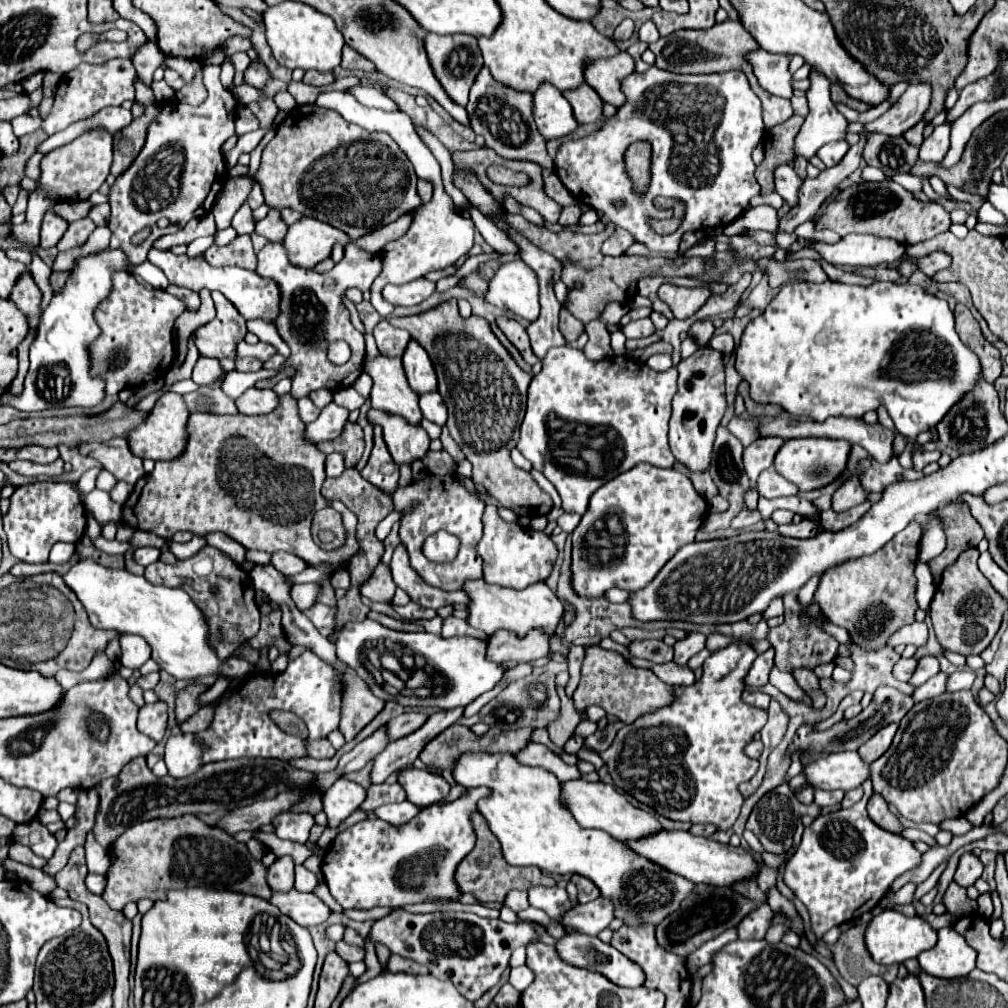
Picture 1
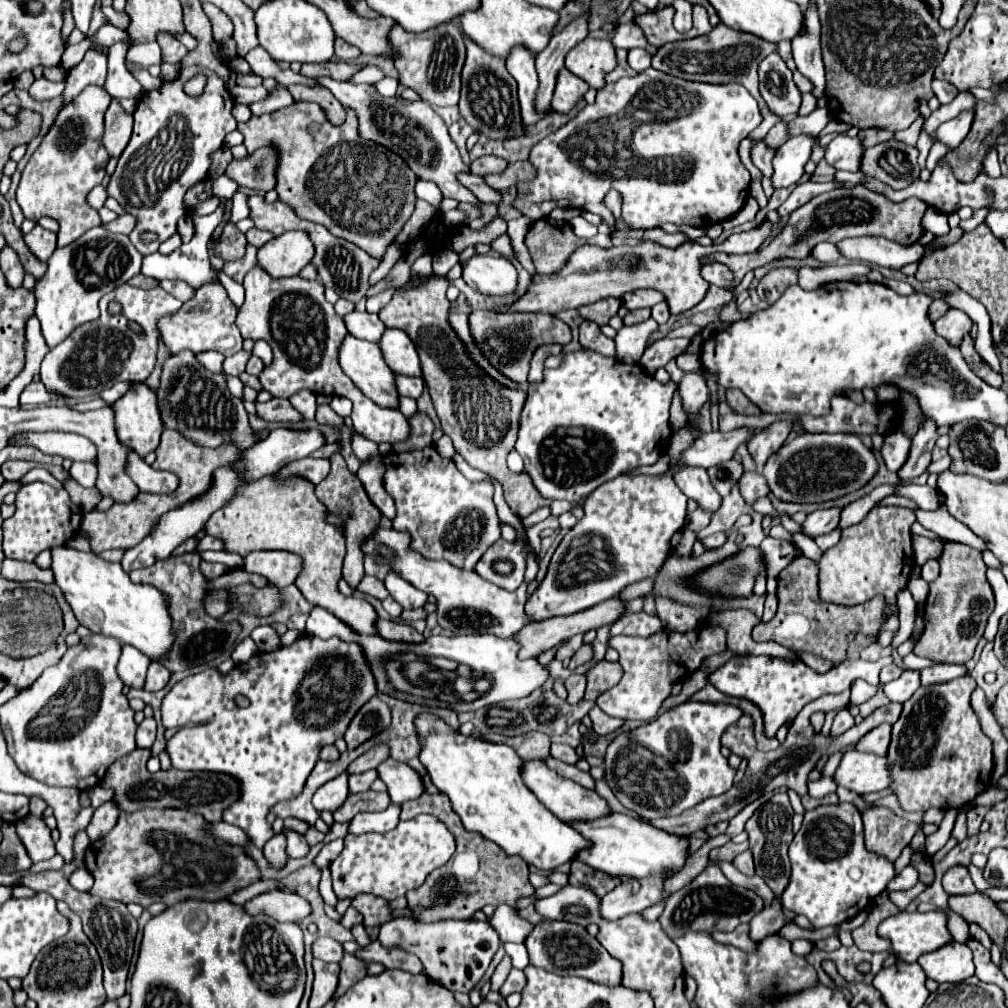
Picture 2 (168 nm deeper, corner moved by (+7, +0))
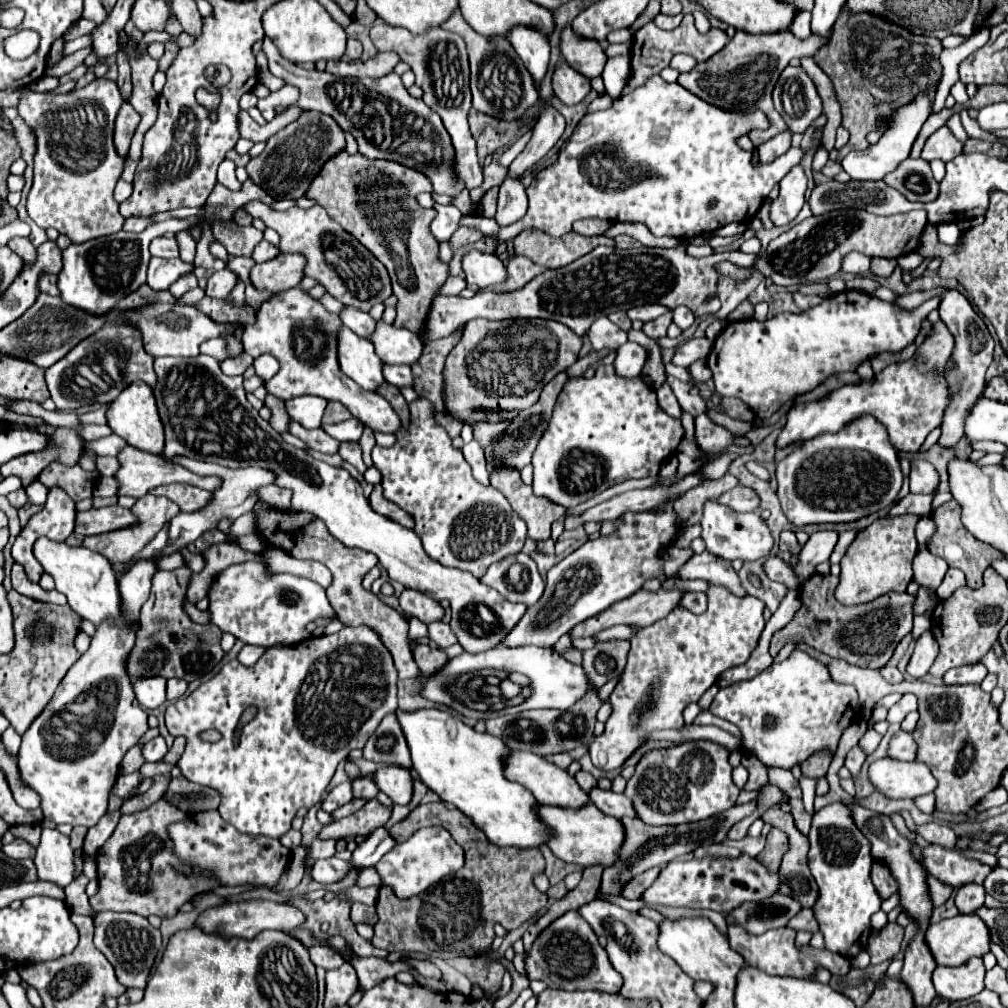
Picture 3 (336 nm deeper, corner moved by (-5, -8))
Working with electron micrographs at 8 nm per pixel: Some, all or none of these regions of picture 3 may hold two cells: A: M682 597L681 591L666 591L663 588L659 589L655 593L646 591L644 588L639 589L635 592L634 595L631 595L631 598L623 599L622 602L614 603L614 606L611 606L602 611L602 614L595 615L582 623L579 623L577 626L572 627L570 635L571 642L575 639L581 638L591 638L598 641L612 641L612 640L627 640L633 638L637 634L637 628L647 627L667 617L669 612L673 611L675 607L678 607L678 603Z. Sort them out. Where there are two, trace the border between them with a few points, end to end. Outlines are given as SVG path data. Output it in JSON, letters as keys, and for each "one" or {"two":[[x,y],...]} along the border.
{"A":{"two":[[636,628],[625,624],[615,624],[612,627],[601,630],[593,637]]}}

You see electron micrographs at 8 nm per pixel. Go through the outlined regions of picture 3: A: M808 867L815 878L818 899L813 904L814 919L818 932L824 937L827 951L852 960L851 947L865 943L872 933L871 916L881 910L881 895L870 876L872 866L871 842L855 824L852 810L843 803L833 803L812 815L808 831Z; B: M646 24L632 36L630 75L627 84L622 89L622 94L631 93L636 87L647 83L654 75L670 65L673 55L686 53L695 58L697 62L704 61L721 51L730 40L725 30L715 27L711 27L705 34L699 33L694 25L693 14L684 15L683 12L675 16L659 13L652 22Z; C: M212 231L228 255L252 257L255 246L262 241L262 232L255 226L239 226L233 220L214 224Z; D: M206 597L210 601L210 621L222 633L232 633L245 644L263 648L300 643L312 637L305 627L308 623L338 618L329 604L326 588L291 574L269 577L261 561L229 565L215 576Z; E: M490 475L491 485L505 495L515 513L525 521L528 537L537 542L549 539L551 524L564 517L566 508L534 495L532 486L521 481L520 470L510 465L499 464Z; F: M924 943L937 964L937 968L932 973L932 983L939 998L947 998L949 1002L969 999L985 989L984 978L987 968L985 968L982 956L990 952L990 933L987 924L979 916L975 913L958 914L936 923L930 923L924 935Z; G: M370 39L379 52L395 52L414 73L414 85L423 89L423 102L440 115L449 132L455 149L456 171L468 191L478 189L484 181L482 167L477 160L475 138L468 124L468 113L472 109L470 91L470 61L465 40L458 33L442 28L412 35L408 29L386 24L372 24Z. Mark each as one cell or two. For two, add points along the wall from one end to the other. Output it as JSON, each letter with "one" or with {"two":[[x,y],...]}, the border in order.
{"A":"one","B":{"two":[[684,15],[675,28],[663,29],[654,22],[651,22]]},"C":"one","D":"one","E":"one","F":{"two":[[981,958],[979,956],[971,956],[961,964],[937,966]]},"G":"one"}

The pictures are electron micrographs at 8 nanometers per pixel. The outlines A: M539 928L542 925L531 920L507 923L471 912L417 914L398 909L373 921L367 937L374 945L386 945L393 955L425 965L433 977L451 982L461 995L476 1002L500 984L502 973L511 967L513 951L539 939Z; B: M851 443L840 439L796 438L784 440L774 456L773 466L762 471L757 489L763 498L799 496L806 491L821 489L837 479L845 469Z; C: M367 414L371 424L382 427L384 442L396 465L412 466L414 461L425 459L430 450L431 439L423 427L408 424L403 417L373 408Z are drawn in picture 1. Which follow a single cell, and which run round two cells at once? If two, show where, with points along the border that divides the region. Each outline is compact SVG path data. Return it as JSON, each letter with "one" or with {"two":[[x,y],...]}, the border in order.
{"A":"one","B":{"two":[[772,468],[788,480],[800,494]]},"C":"one"}

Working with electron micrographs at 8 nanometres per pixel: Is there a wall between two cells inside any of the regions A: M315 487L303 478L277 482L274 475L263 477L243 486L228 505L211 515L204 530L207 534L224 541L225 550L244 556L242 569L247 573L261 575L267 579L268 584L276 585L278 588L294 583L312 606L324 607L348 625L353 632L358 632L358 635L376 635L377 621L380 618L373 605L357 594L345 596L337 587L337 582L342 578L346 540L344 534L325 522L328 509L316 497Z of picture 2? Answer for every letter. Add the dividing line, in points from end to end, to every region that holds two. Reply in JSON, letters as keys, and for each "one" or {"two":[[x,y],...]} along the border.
{"A":{"two":[[244,556],[255,549],[282,549],[295,552],[302,559],[302,567],[294,583]]}}

